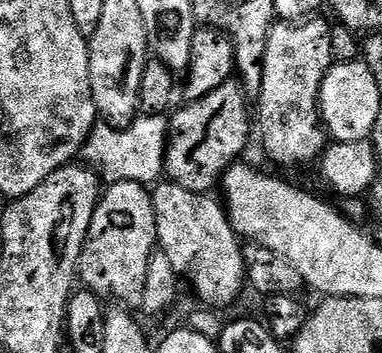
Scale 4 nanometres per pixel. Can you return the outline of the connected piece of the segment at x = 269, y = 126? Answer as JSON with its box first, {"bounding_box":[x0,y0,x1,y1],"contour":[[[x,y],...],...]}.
{"bounding_box":[257,17,336,167],"contour":[[[312,17],[302,23],[276,22],[272,27],[269,45],[265,49],[263,62],[263,88],[257,96],[259,111],[257,115],[257,135],[263,138],[263,147],[275,163],[283,167],[299,167],[302,163],[311,163],[320,158],[329,146],[327,128],[319,114],[319,94],[323,82],[336,62],[331,40],[332,24],[327,24],[323,17]]]}

